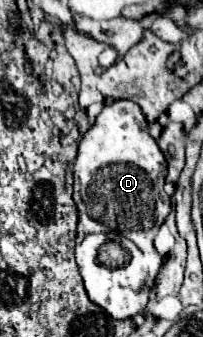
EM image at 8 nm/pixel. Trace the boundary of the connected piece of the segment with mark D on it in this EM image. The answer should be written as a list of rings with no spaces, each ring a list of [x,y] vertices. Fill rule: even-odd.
[[[113,101],[103,107],[95,125],[83,135],[79,143],[79,153],[75,159],[75,183],[73,183],[73,199],[79,209],[79,225],[77,225],[77,245],[75,245],[76,263],[83,277],[85,291],[89,299],[107,311],[113,319],[131,319],[137,313],[143,313],[149,303],[149,291],[157,277],[157,271],[163,263],[161,255],[153,247],[153,239],[163,225],[165,217],[171,211],[169,195],[163,191],[167,161],[161,153],[157,141],[149,135],[149,125],[141,107],[133,101]],[[105,241],[123,241],[123,246],[131,254],[131,261],[123,269],[115,269],[115,273],[103,273],[103,265],[97,263],[97,247]]]

